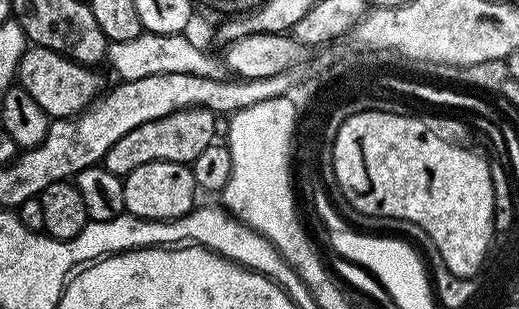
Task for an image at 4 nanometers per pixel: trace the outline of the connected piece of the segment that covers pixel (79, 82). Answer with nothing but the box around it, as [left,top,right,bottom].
[18,47,101,118]

